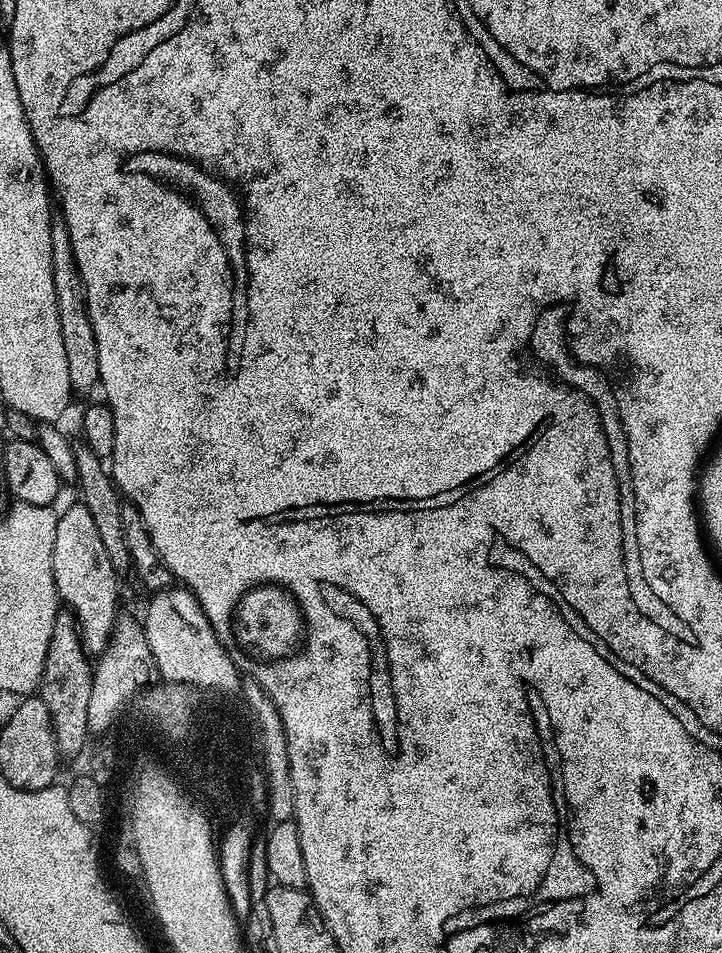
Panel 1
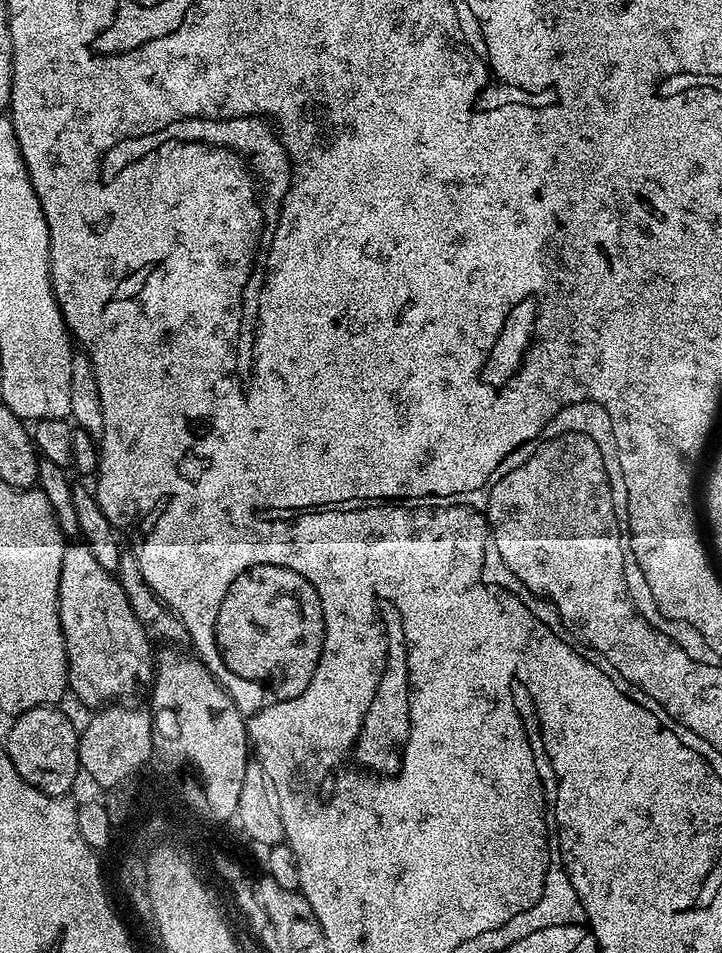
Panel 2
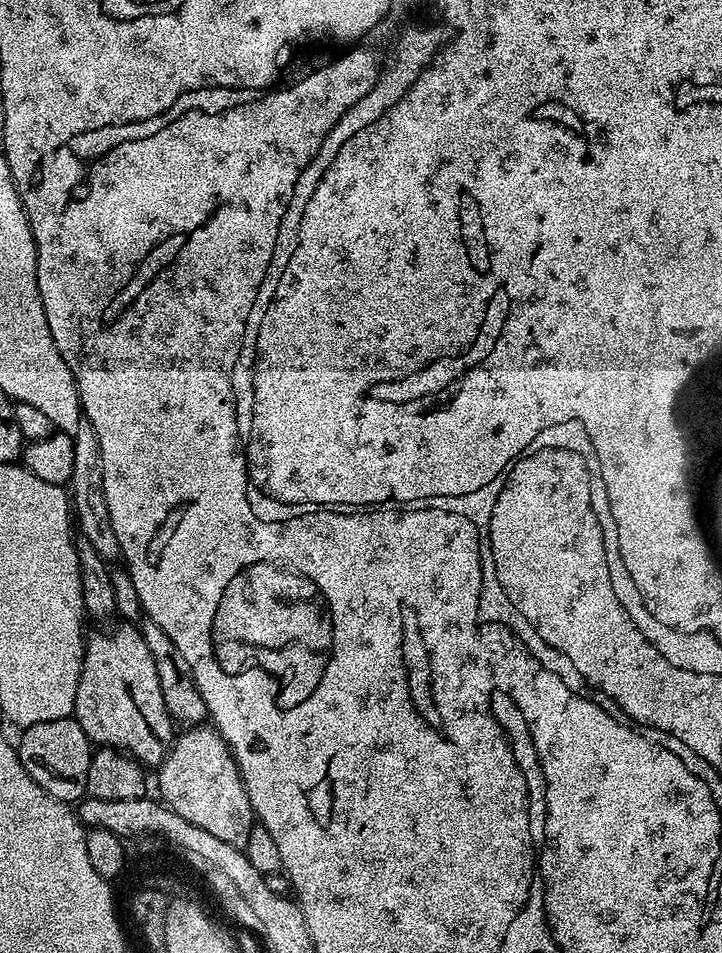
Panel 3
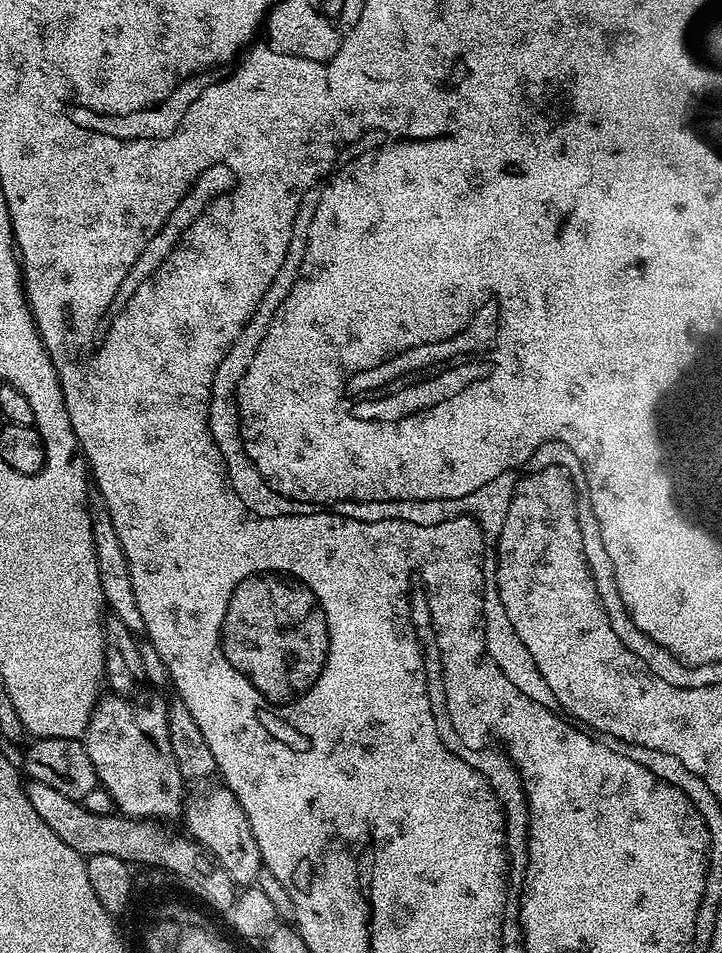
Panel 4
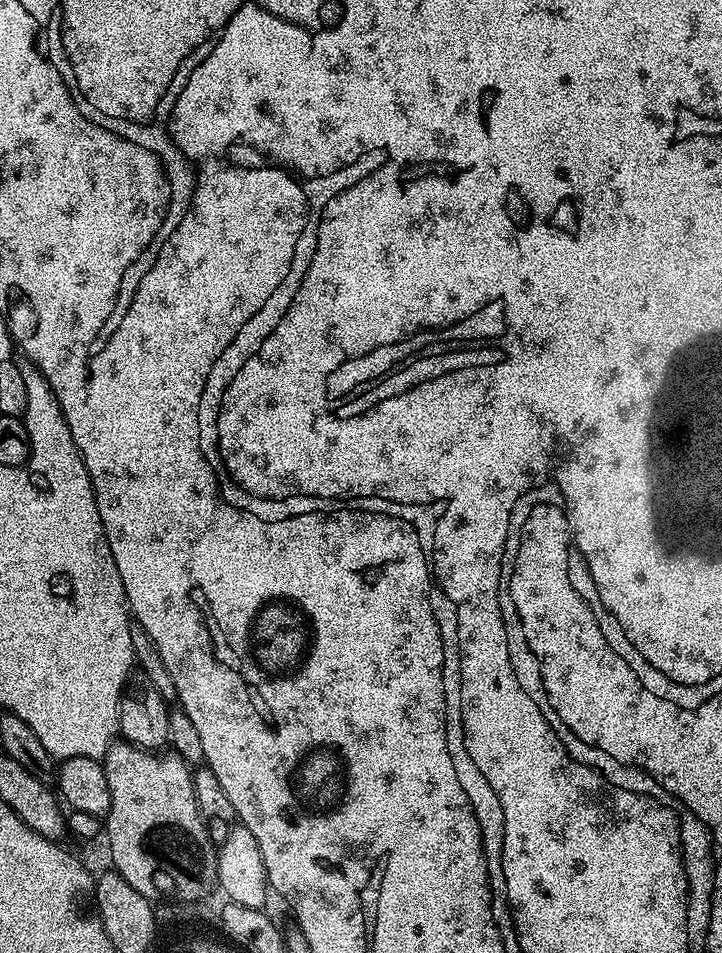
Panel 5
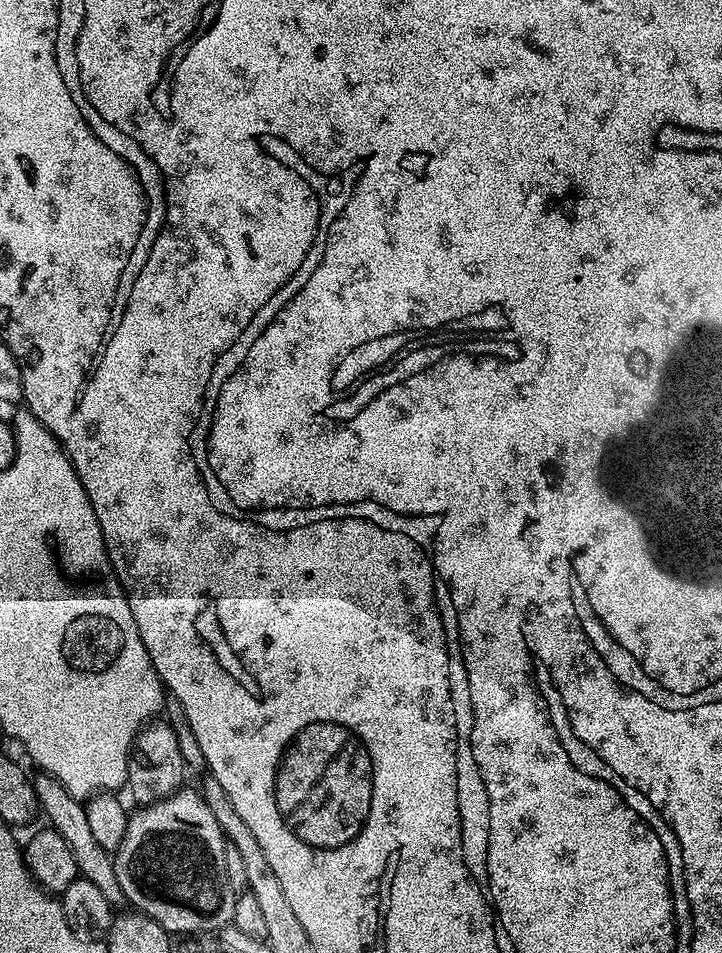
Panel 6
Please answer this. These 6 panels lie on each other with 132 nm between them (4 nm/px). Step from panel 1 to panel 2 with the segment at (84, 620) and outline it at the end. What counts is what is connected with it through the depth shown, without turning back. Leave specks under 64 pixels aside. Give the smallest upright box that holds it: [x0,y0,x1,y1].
[58,542,154,710]

